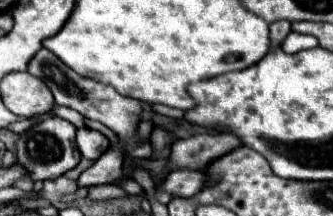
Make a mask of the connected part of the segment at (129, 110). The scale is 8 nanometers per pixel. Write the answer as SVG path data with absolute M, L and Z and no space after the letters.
M40 48L32 56L32 60L28 62L28 72L34 74L34 76L38 76L38 78L42 78L46 82L46 86L54 94L56 104L68 106L68 108L84 114L90 120L98 120L98 122L106 124L112 132L116 132L122 140L126 140L126 152L128 152L129 157L145 161L151 159L152 150L150 143L140 143L138 140L138 132L136 132L138 116L142 112L142 106L140 106L138 100L124 98L122 94L114 92L114 88L110 84L102 84L102 82L96 82L92 78L84 78L84 76L76 74L62 60L58 60L56 54L52 54L46 48Z

